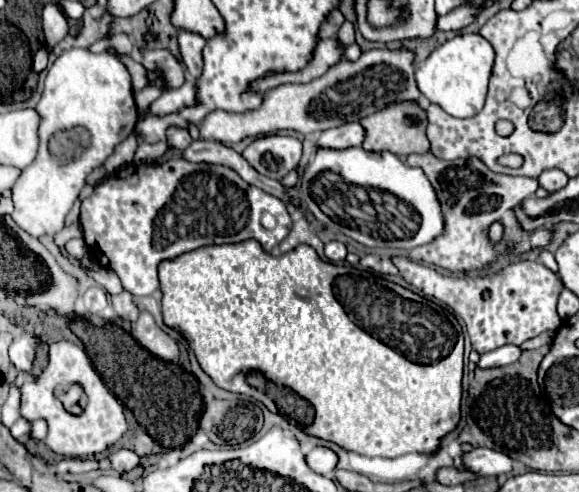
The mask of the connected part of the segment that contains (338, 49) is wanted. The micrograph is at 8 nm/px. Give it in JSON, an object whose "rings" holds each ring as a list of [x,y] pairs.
{"rings":[[[322,39],[316,47],[316,55],[312,57],[312,63],[304,71],[298,71],[296,75],[268,75],[264,83],[256,83],[256,91],[270,91],[274,87],[286,85],[286,83],[308,83],[320,75],[324,75],[332,65],[336,65],[344,57],[344,47],[338,39]]]}

